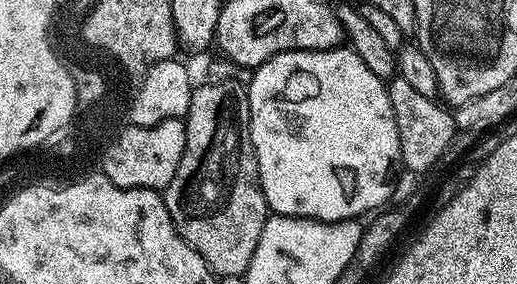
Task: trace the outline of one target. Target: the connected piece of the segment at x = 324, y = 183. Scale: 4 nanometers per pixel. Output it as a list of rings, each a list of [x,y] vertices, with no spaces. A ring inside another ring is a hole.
[[[344,45],[334,47],[331,51],[283,51],[280,55],[267,59],[261,67],[255,68],[251,75],[252,80],[247,80],[246,83],[248,104],[252,114],[248,122],[248,132],[256,154],[256,168],[260,174],[260,184],[271,214],[289,215],[299,219],[317,219],[323,223],[337,223],[346,219],[359,220],[360,215],[366,214],[367,211],[370,211],[369,213],[379,212],[392,199],[394,182],[392,166],[400,163],[398,125],[394,121],[394,109],[390,105],[385,80],[374,77],[374,73],[366,69],[366,61],[362,61],[362,57],[358,57],[356,51]]]

